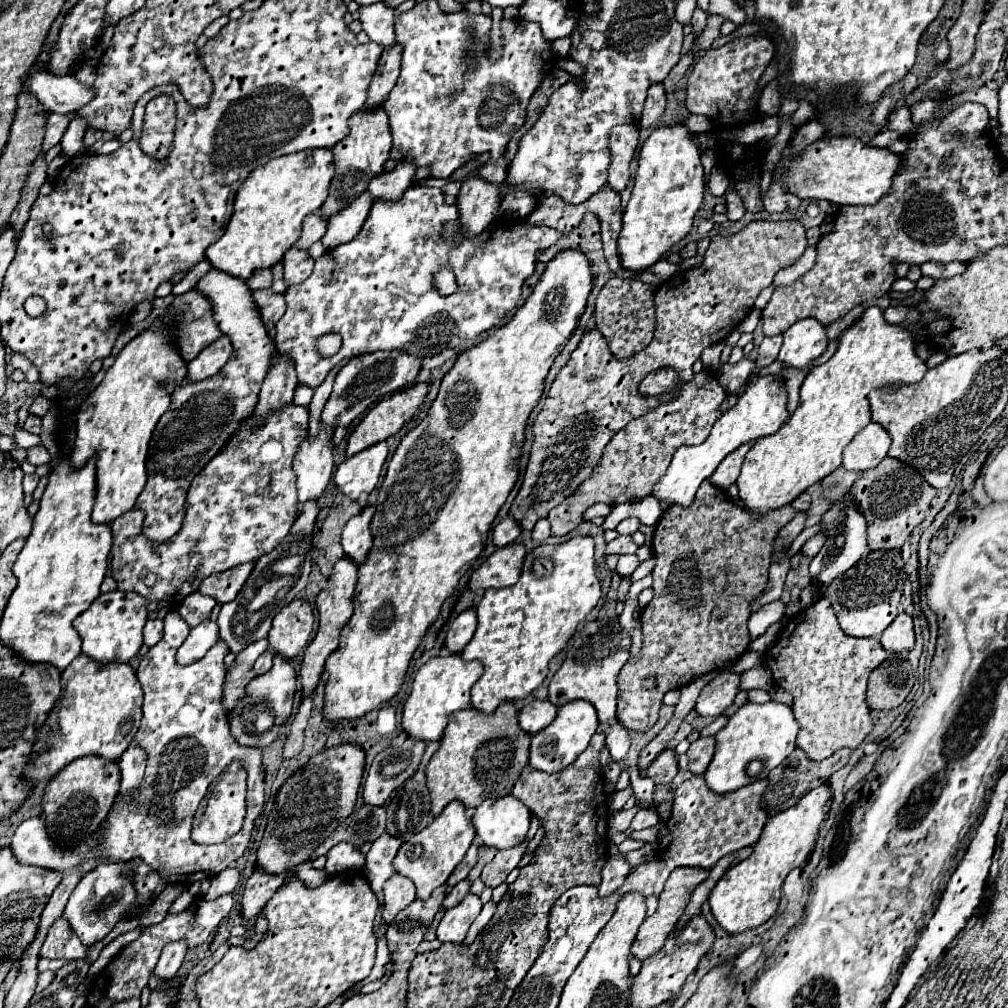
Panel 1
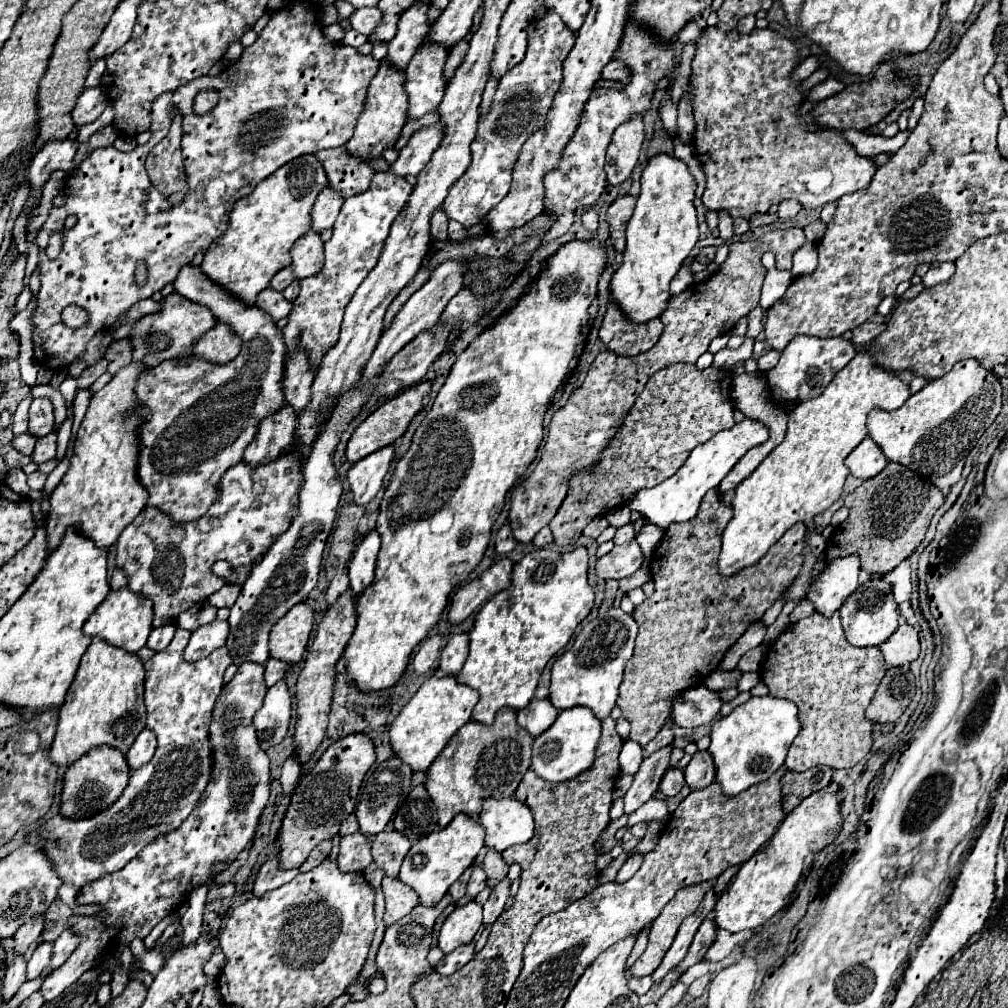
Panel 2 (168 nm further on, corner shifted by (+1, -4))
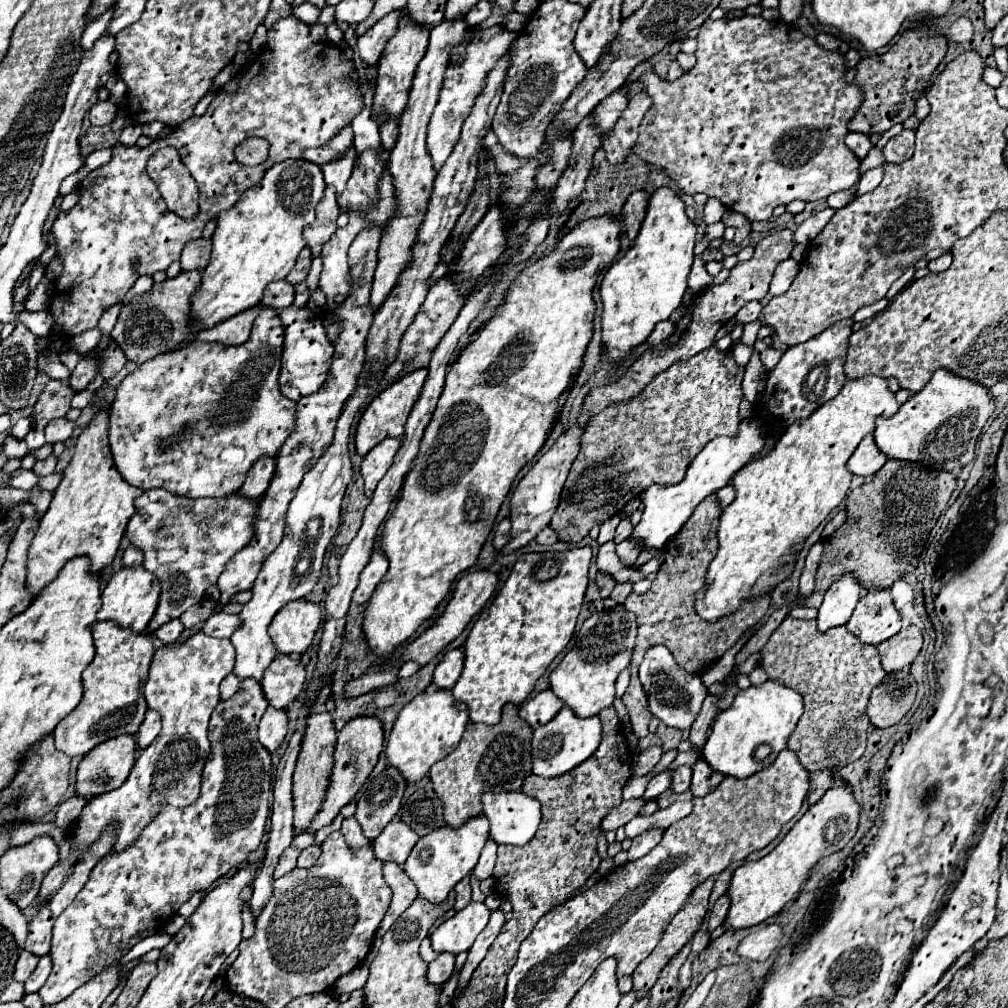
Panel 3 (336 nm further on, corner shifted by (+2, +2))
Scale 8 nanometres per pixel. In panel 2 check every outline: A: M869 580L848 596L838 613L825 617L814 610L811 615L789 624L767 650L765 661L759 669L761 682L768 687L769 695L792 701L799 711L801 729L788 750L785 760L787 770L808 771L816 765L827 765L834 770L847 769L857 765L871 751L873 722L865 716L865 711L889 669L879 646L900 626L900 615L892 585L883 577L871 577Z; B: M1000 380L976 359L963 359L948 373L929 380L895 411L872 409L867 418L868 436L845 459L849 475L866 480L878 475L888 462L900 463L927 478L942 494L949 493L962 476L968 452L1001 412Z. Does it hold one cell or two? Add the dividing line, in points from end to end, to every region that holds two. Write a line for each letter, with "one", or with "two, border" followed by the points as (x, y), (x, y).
A: two, border (838, 613), (843, 634), (852, 644), (855, 646), (878, 646)
B: two, border (868, 436), (876, 443), (889, 461)

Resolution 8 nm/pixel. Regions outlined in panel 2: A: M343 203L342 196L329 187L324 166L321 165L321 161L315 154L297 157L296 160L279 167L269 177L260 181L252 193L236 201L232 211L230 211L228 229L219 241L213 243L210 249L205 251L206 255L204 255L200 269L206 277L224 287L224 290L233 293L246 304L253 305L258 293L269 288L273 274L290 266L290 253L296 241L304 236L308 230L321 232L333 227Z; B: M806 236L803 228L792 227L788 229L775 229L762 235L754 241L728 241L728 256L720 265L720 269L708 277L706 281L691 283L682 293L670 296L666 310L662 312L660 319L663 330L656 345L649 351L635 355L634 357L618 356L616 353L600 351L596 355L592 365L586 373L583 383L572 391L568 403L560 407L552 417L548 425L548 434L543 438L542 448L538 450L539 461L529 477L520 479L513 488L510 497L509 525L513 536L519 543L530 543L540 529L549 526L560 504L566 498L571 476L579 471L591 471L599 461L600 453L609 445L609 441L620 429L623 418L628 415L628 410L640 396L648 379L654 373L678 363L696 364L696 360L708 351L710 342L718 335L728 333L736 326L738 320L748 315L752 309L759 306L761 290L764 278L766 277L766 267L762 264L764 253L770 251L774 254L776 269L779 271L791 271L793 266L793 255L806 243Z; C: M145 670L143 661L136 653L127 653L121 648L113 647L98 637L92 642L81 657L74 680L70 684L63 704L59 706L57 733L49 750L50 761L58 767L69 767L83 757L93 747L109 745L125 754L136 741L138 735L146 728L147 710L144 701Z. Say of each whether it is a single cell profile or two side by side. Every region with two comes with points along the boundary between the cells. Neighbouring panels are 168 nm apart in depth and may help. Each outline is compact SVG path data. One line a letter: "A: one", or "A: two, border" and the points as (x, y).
A: two, border (328, 186), (319, 193), (311, 207), (309, 224), (311, 229)
B: one
C: one

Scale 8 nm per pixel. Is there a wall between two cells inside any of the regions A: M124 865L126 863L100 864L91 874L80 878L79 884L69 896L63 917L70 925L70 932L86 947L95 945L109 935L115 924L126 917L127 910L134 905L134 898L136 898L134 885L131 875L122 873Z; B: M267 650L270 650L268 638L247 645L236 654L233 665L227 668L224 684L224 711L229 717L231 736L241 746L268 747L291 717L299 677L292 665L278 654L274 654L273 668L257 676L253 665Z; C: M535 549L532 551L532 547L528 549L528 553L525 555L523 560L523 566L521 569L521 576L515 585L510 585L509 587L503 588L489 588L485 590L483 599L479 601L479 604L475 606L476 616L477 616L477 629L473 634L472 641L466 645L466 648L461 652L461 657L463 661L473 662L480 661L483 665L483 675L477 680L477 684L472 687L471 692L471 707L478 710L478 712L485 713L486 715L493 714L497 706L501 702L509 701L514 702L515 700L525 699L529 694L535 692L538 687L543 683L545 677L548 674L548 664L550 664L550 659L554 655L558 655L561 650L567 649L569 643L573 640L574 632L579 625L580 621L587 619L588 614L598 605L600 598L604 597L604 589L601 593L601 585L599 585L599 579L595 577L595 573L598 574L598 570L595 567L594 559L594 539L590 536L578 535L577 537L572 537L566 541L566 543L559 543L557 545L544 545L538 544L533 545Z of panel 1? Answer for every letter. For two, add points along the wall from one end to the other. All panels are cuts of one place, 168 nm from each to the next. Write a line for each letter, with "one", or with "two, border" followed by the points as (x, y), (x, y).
A: one
B: two, border (258, 676), (247, 686), (246, 694), (237, 703), (237, 706), (229, 716)
C: one

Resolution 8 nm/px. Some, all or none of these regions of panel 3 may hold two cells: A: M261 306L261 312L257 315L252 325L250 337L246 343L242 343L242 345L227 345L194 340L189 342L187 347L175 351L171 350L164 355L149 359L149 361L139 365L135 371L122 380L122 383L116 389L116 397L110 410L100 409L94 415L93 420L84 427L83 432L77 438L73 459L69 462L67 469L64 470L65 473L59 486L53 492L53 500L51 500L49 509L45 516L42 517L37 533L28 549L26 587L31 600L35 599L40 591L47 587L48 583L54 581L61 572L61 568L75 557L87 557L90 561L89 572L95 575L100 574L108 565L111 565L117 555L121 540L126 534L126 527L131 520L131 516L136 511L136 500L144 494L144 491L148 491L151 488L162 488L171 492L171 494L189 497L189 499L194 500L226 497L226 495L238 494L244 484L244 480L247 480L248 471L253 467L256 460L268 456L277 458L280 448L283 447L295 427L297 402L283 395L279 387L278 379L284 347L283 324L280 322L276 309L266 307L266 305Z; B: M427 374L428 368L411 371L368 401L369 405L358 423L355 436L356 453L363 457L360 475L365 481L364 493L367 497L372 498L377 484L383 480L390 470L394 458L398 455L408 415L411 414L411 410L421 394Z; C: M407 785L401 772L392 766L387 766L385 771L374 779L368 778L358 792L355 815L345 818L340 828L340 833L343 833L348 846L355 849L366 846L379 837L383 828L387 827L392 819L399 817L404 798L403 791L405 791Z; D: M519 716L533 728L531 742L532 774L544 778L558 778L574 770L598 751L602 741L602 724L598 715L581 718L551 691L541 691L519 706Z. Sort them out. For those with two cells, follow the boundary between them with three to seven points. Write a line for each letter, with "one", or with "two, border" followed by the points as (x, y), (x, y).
A: two, border (110, 410), (107, 440), (112, 461), (122, 478), (132, 486), (138, 486), (143, 492)
B: two, border (401, 438), (388, 437), (381, 440), (363, 458)
C: two, border (353, 816), (356, 818), (362, 834), (369, 841)
D: two, border (563, 705), (548, 722), (534, 730)

